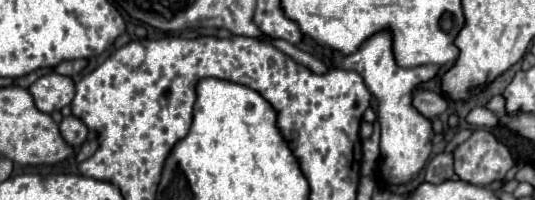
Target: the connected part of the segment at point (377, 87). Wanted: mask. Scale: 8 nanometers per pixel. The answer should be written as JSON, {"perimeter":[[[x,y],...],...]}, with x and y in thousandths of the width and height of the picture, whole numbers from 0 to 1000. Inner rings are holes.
{"perimeter":[[[727,150],[690,180],[660,270],[622,260],[622,310],[626,340],[660,340],[671,360],[682,430],[705,500],[705,590],[712,630],[712,900],[720,920],[753,920],[776,890],[806,770],[809,640],[806,600],[772,530],[772,450],[783,420],[813,390],[821,370],[821,330],[746,330],[735,280],[735,190]]]}

